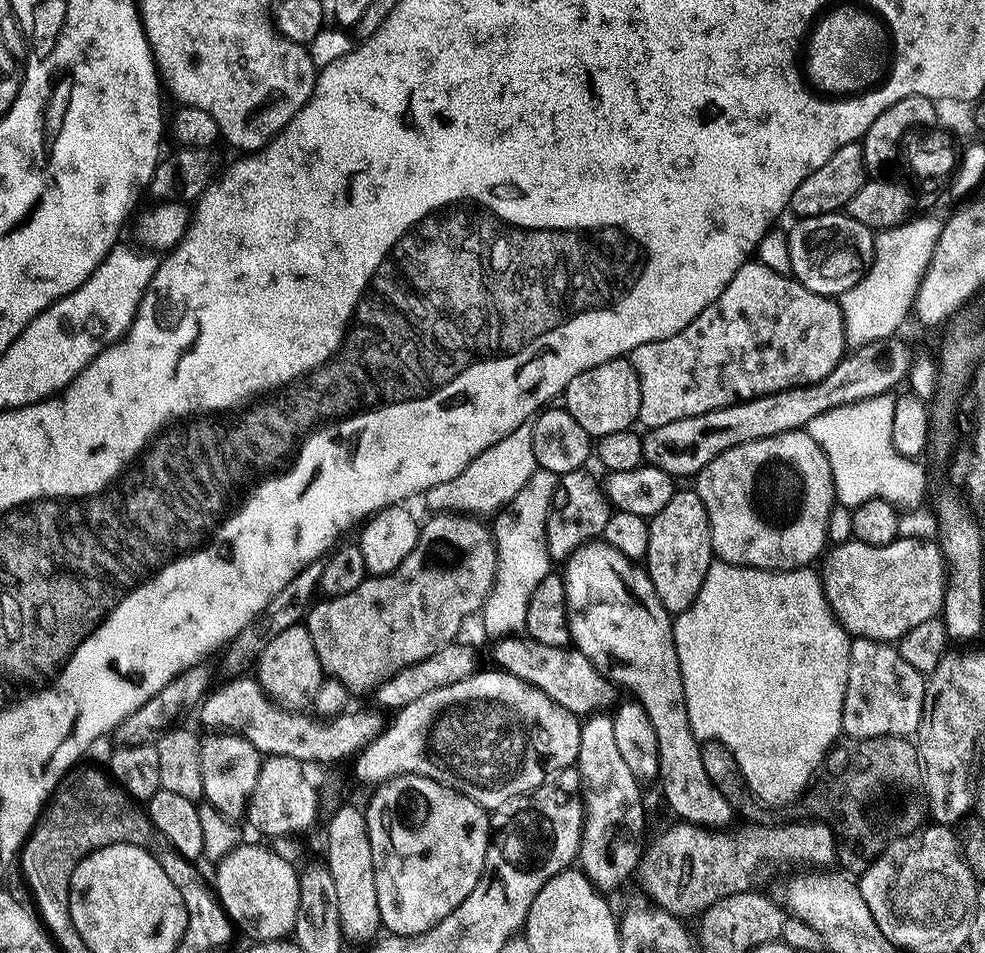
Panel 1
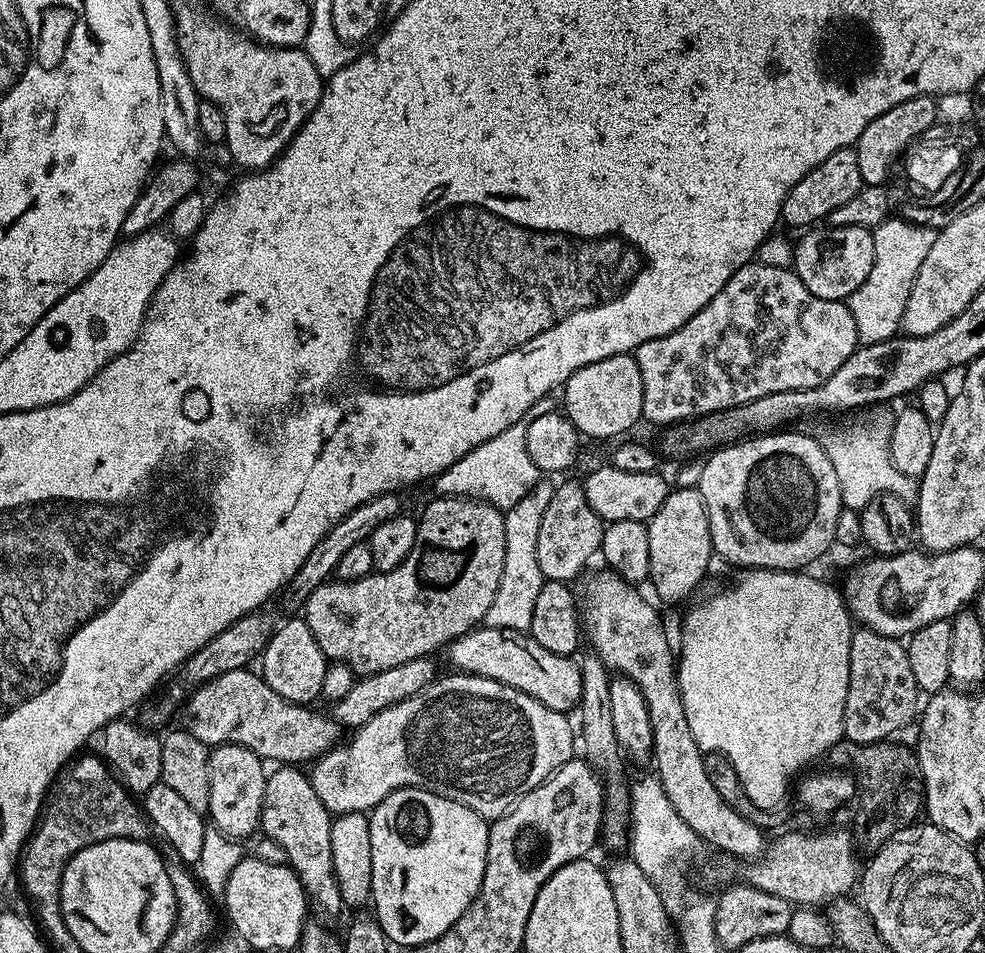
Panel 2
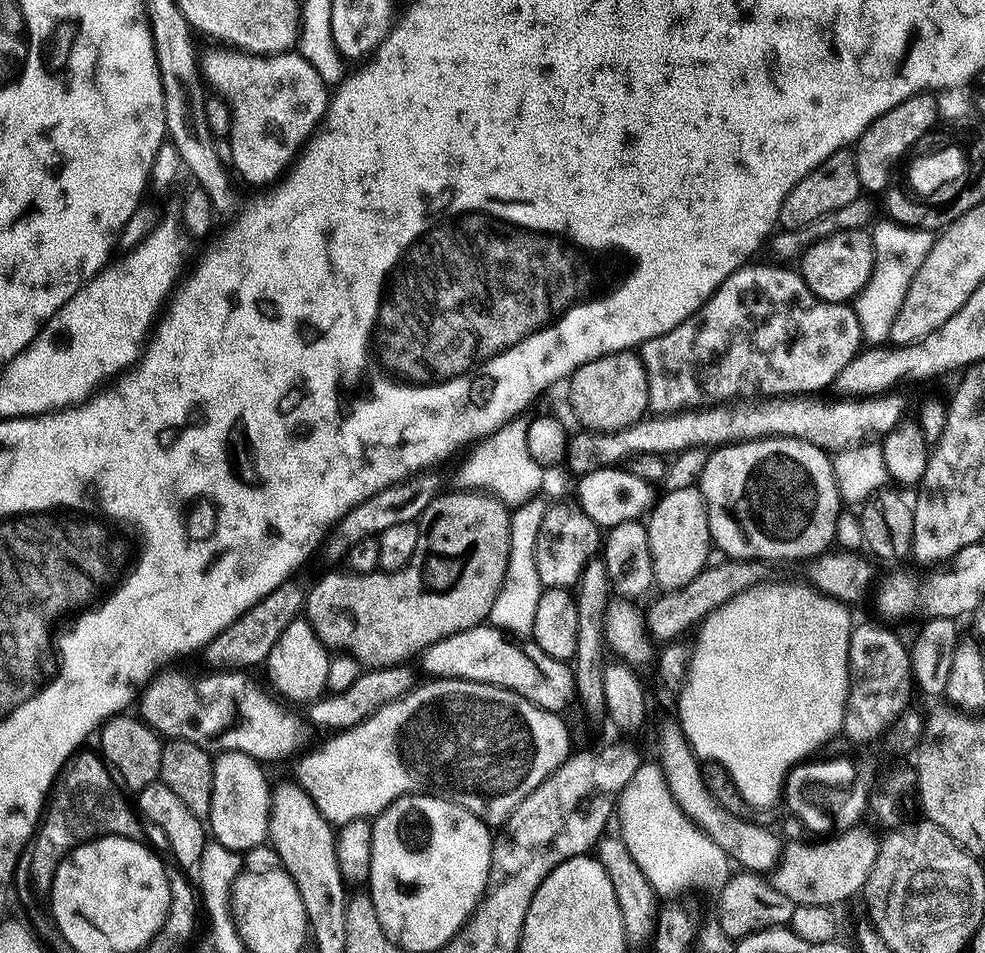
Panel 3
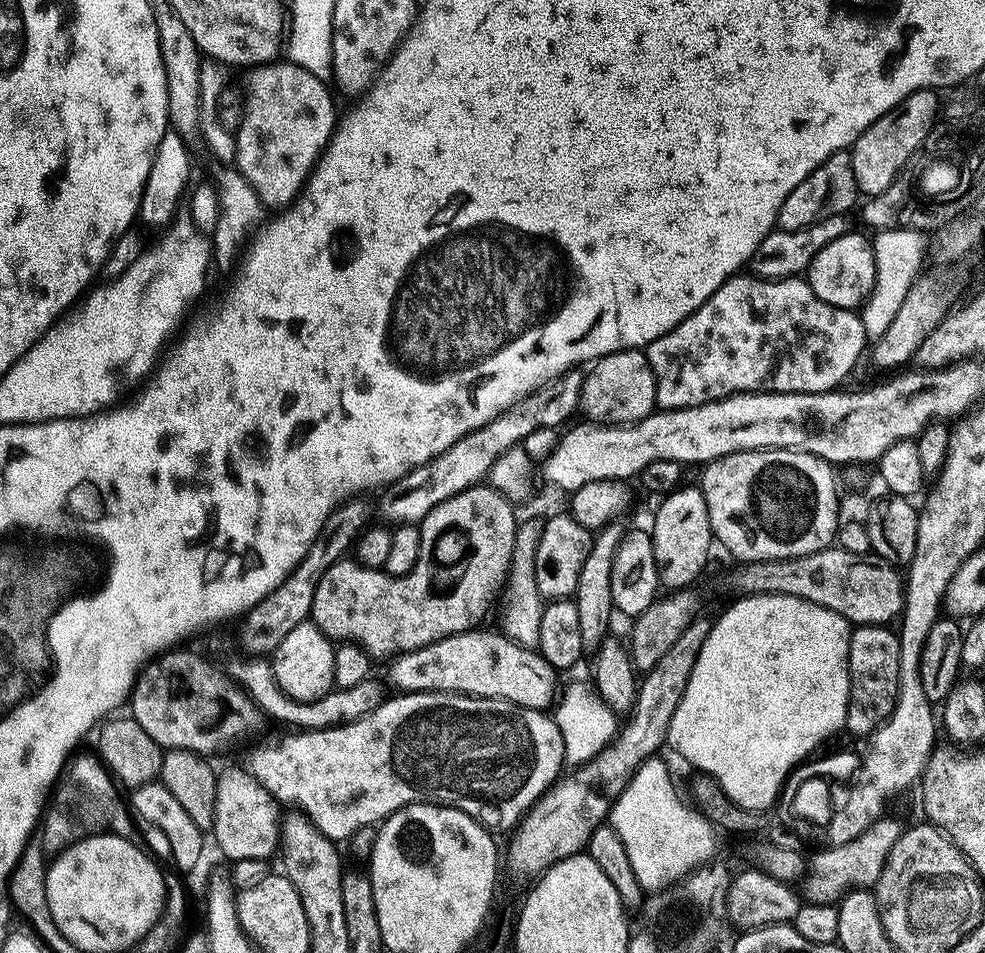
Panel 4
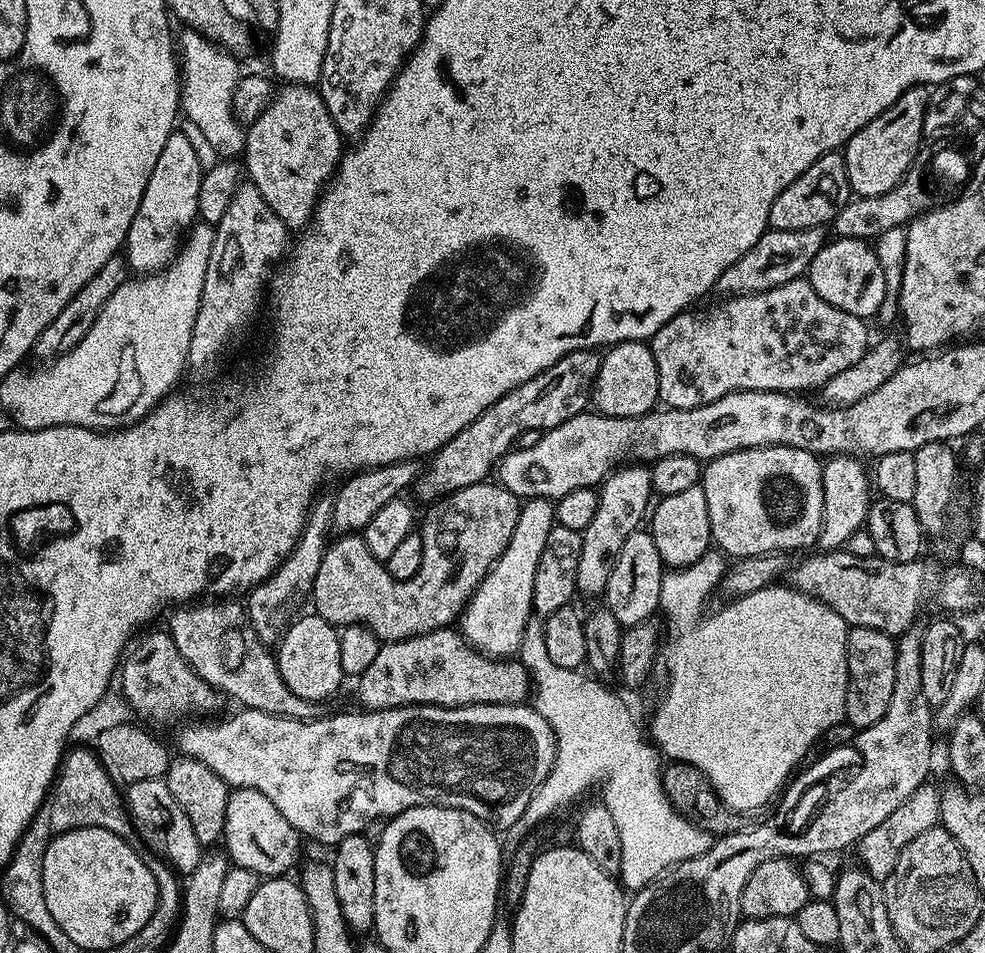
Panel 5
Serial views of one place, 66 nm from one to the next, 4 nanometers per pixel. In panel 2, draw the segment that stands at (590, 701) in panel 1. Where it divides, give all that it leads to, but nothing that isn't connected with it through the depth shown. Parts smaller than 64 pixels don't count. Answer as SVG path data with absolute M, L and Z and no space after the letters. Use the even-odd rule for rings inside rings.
M480 626L468 632L465 636L459 636L457 640L453 640L451 644L447 645L446 653L448 652L453 664L460 667L457 669L461 673L485 676L491 680L508 684L512 688L519 689L520 692L525 692L528 696L533 696L535 700L542 702L550 710L565 714L571 713L571 708L574 707L575 709L581 703L583 694L583 671L581 665L577 661L575 664L575 659L572 656L559 656L542 646L538 646L535 642L528 642L528 645L524 645L520 640L523 639L513 638L499 628Z

